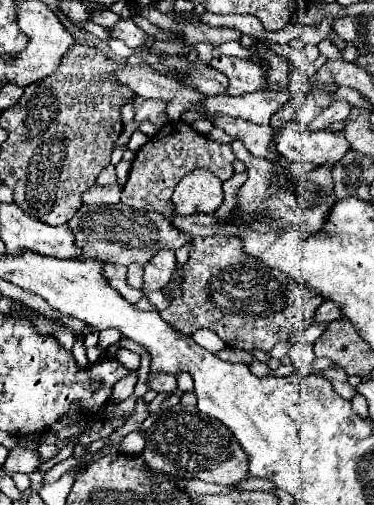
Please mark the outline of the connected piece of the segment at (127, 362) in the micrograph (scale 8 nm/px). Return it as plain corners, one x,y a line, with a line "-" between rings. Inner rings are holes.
127,349
125,351
118,351
116,358
128,369
138,369
141,363
141,357

